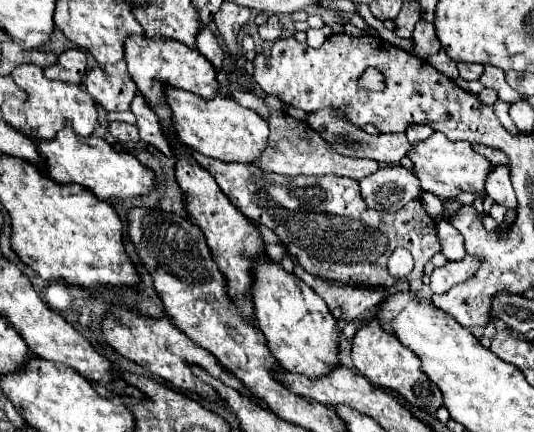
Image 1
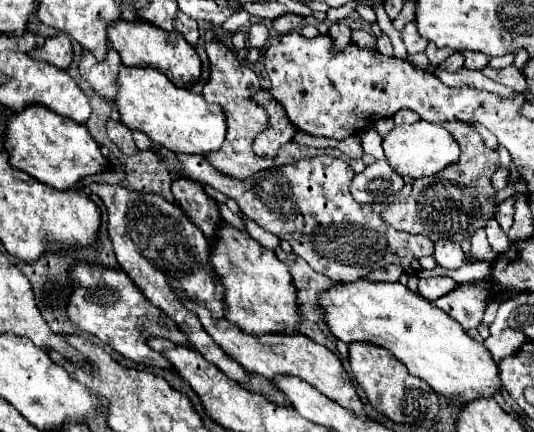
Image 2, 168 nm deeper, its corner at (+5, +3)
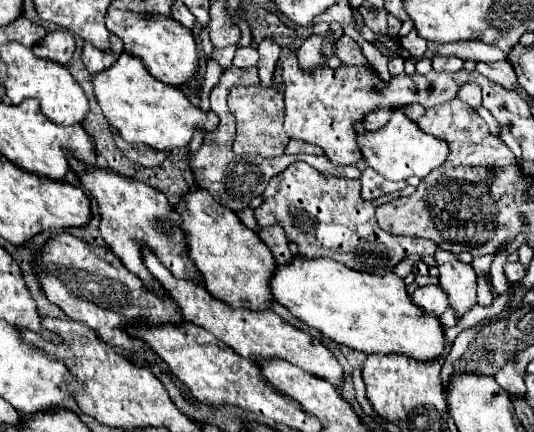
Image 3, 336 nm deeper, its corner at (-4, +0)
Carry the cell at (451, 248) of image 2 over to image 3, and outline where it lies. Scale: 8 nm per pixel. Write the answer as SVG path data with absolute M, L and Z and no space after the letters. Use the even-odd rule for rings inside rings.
M438 250L435 254L439 269L439 285L448 293L450 305L464 315L476 305L476 273L470 265L460 263L452 253Z

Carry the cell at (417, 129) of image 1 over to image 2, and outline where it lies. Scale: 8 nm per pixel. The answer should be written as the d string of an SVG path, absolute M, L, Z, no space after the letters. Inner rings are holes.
M399 110L399 112L393 114L393 120L395 120L397 124L409 124L409 122L417 122L417 120L421 120L421 118L419 118L419 114L413 112L413 110Z

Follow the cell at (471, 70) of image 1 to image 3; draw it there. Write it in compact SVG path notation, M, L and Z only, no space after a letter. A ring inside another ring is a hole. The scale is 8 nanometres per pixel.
M434 57L432 59L432 67L434 71L444 71L444 73L456 73L460 71L464 65L464 61L460 61L458 57Z

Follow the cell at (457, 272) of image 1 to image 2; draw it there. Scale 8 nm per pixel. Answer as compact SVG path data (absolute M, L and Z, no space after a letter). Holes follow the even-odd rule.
M419 278L419 288L417 288L417 292L425 298L425 300L429 300L429 302L433 302L433 300L437 300L437 298L441 298L443 294L449 294L451 290L455 290L455 280L451 280L451 278Z

